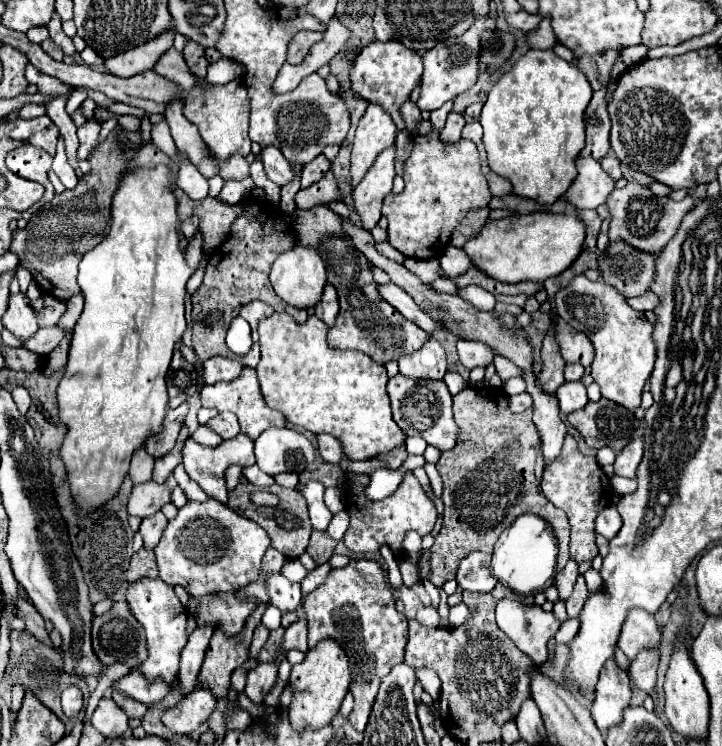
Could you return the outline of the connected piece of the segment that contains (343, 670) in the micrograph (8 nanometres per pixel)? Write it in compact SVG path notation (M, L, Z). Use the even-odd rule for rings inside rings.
M326 638L318 642L312 650L308 650L306 658L300 664L292 666L292 674L290 674L290 686L294 690L294 698L292 698L292 704L289 705L288 717L292 728L304 730L306 726L310 726L318 730L330 724L330 720L338 712L352 684L350 674L352 674L352 666L350 666L348 654L344 652L344 648L340 648L336 640Z

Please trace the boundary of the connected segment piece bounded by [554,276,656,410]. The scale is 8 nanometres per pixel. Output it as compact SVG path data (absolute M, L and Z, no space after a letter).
M576 276L572 284L562 288L556 296L556 314L592 340L594 362L590 368L602 396L628 410L636 410L642 400L642 388L656 362L656 342L652 340L654 326L642 312L632 310L632 306L626 304L626 300L612 286L590 282L586 276Z

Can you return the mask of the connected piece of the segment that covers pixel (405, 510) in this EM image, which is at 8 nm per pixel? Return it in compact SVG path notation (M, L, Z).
M406 472L402 484L398 486L398 490L392 496L378 500L378 502L370 502L362 496L362 488L368 485L369 480L369 475L358 473L354 485L348 486L346 490L348 512L350 512L350 528L344 534L344 542L352 552L356 552L356 554L376 552L382 544L388 544L392 548L392 552L398 554L402 538L408 530L416 530L420 536L432 532L436 516L438 516L436 508L434 508L432 500L424 494L418 480L410 472Z

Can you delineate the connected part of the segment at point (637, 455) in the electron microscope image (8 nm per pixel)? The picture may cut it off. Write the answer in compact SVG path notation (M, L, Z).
M636 436L618 456L614 462L614 474L616 476L624 476L624 478L634 478L636 476L636 468L640 464L644 456L644 440L640 436Z

